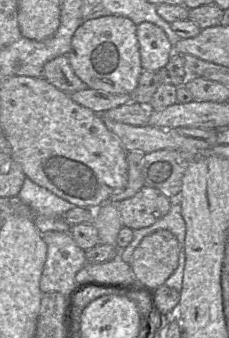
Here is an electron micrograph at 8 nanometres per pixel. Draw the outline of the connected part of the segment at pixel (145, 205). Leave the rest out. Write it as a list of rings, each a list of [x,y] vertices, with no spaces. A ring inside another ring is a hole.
[[[145,185],[133,197],[117,203],[122,225],[132,230],[153,225],[169,212],[170,206],[168,196]]]

